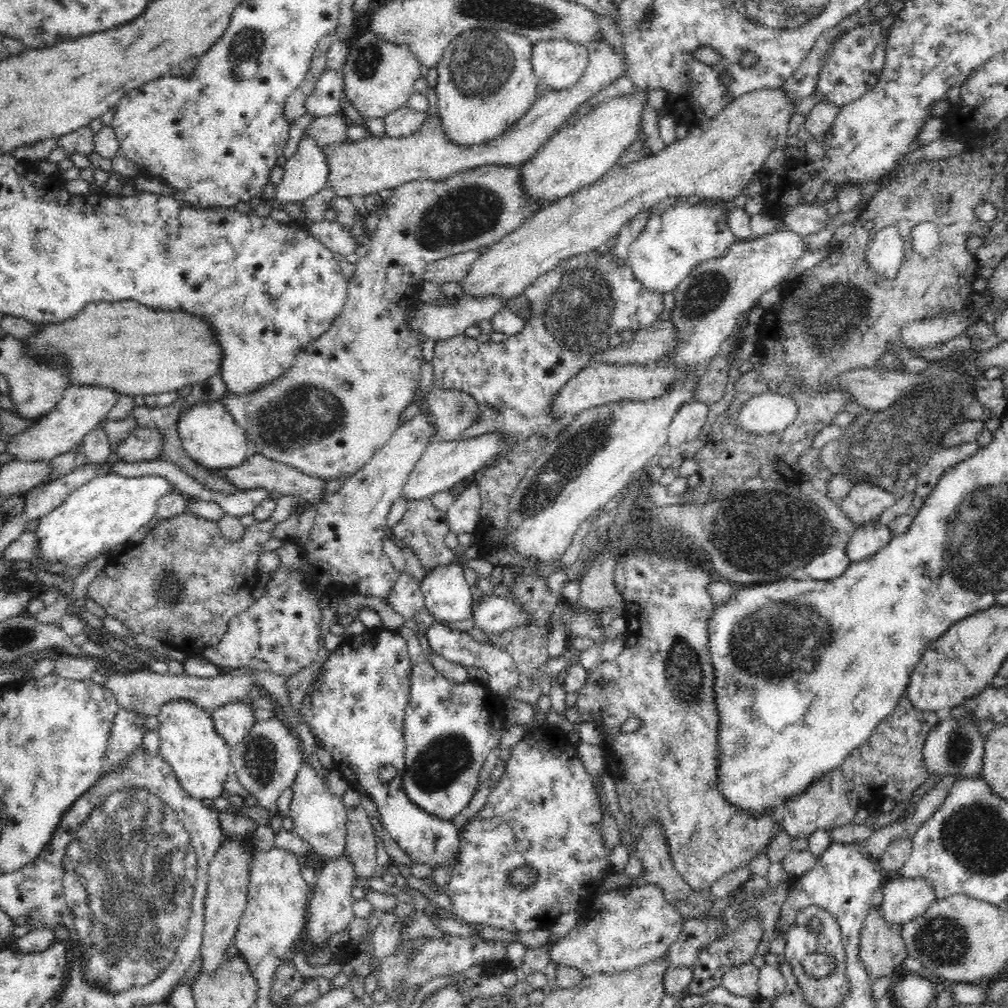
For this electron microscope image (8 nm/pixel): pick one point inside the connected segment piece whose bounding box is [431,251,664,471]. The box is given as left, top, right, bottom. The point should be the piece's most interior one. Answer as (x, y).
(575, 308)

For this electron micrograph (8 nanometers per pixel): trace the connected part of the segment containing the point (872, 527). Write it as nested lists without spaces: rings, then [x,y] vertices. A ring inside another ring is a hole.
[[[872,522],[858,527],[847,540],[846,552],[852,563],[865,560],[892,540],[888,525]]]

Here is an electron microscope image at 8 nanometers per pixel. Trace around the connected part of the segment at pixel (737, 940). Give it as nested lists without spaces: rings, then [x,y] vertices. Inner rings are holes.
[[[751,917],[743,922],[739,930],[736,930],[728,941],[718,942],[716,946],[710,946],[703,949],[700,953],[699,960],[692,966],[693,980],[686,990],[686,995],[704,995],[709,990],[718,988],[722,985],[723,977],[732,969],[742,966],[742,964],[751,962],[752,956],[755,955],[758,945],[763,936],[763,926],[761,921]]]

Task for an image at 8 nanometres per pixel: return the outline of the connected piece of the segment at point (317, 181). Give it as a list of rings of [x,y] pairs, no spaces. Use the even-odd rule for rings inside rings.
[[[303,134],[296,152],[285,162],[275,201],[282,205],[302,202],[326,186],[329,179],[327,156],[322,146]]]

